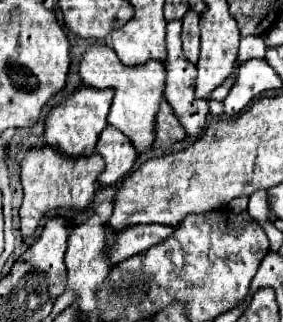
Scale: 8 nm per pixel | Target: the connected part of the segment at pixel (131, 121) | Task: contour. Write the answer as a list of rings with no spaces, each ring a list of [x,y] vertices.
[[[92,44],[80,58],[78,66],[80,78],[86,86],[92,88],[114,88],[114,100],[108,114],[108,124],[122,130],[138,152],[144,152],[154,142],[154,116],[158,112],[162,90],[164,90],[164,66],[156,60],[150,60],[150,64],[142,64],[142,68],[130,68],[124,66],[116,52],[106,44]]]

